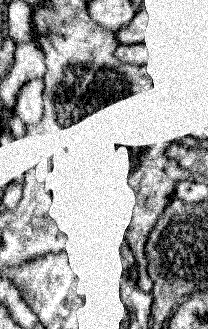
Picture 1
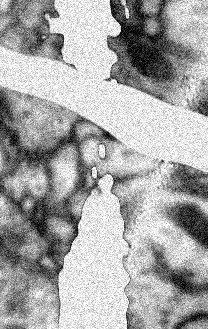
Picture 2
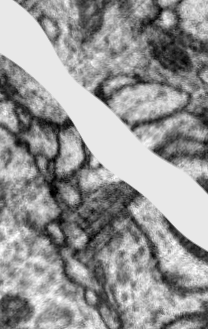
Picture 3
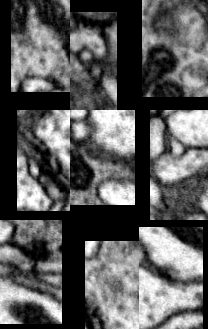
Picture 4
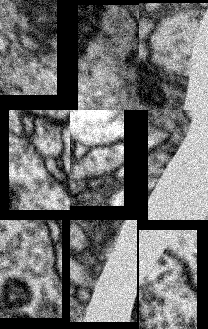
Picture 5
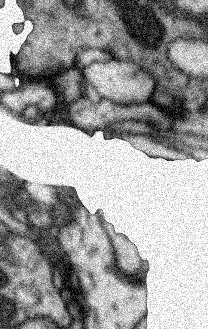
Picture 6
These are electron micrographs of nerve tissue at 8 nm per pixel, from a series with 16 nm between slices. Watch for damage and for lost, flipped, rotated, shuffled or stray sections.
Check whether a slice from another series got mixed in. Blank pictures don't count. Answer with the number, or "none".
1

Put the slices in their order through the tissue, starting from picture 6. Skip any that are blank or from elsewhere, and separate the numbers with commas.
6, 4, 2, 3, 5

